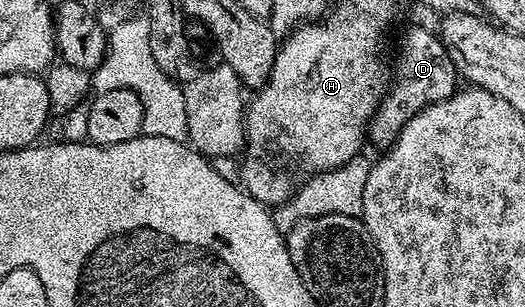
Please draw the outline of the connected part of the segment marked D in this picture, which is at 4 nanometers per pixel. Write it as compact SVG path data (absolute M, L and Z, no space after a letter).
M426 27L407 29L406 36L398 47L398 60L392 63L392 79L393 75L394 84L389 84L388 93L383 95L378 112L370 120L368 128L369 142L374 142L381 149L388 149L393 145L412 116L428 105L439 103L453 95L460 83L441 38L435 32L433 35Z

